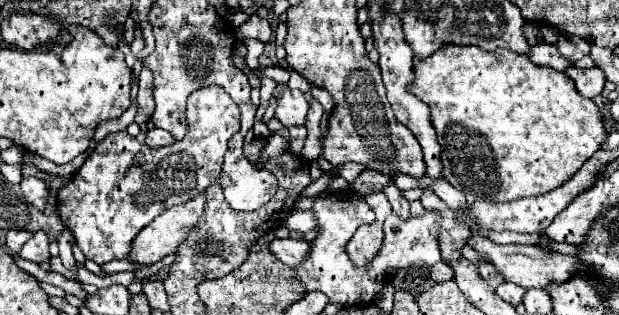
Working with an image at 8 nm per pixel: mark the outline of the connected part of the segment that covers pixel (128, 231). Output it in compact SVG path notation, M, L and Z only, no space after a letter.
M202 87L188 97L188 133L182 141L176 141L166 147L148 147L140 145L126 131L110 133L104 137L92 155L84 161L84 165L66 181L66 185L58 191L56 207L62 223L72 231L76 245L82 249L86 259L92 259L100 265L112 259L126 259L132 249L134 237L160 213L164 213L174 203L184 203L196 197L200 191L208 189L218 177L224 161L224 153L228 149L228 141L236 131L240 131L240 109L230 99L230 95L222 87Z

